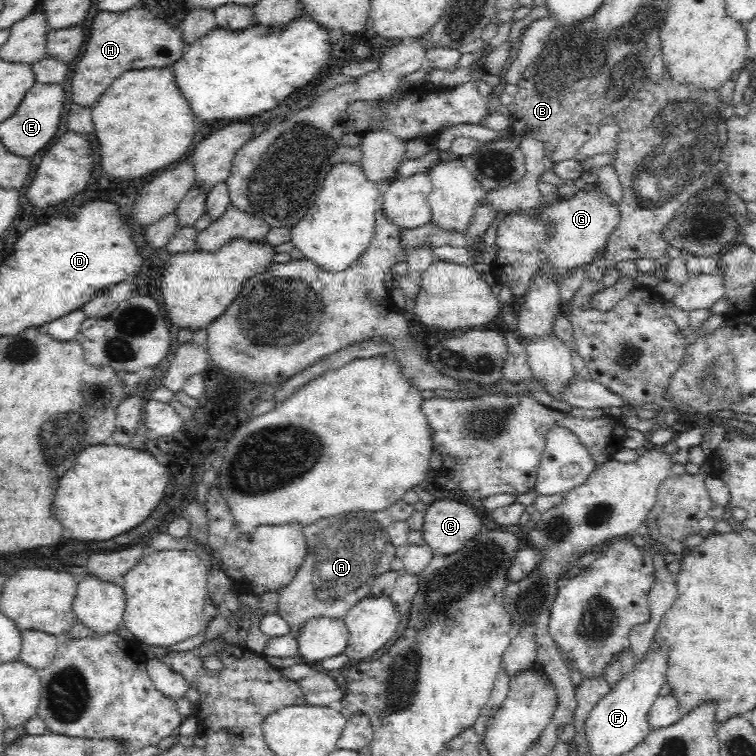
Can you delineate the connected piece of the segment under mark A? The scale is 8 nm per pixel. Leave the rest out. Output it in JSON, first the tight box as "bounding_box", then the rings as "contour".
{"bounding_box":[276,499,414,638],"contour":[[[404,499],[398,500],[378,512],[355,511],[334,515],[326,519],[318,520],[314,524],[303,528],[307,541],[308,555],[304,558],[300,571],[296,572],[292,582],[280,591],[280,601],[276,612],[290,624],[290,634],[297,638],[300,628],[308,619],[325,616],[335,619],[343,619],[350,608],[359,604],[362,600],[373,597],[372,586],[381,574],[391,570],[390,564],[395,559],[396,549],[389,538],[389,528],[394,522],[406,521],[414,511],[414,507]]]}

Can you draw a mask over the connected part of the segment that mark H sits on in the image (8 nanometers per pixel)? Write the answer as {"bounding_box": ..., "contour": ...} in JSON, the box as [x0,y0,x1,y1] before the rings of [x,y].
{"bounding_box":[72,3,185,107],"contour":[[[140,3],[127,11],[102,11],[96,15],[84,56],[72,78],[74,102],[92,107],[124,72],[144,68],[171,67],[185,54],[184,35],[180,23],[172,26],[156,15],[148,5]]]}

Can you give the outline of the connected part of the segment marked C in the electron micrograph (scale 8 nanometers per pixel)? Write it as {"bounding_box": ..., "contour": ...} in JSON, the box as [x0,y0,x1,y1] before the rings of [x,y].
{"bounding_box":[421,500,481,556],"contour":[[[435,500],[424,511],[421,532],[436,554],[448,556],[459,552],[468,540],[480,534],[481,518],[461,500]]]}

